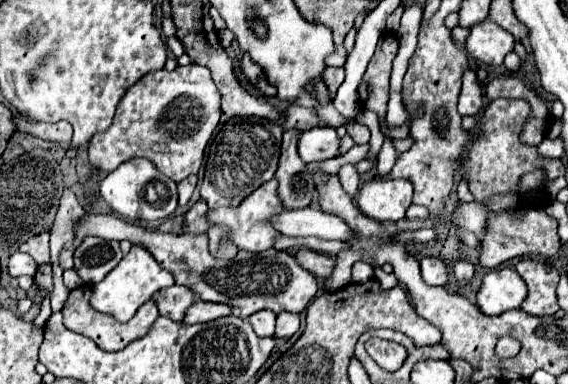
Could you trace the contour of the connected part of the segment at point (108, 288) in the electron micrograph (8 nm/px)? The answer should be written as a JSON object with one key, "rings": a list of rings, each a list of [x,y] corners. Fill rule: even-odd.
{"rings":[[[133,245],[131,251],[121,259],[121,263],[101,281],[95,285],[93,289],[93,297],[91,297],[91,305],[101,311],[107,313],[111,317],[115,317],[117,321],[125,323],[129,321],[135,311],[151,299],[151,295],[163,287],[171,287],[175,283],[173,275],[169,271],[165,271],[163,267],[159,267],[159,263],[153,259],[153,255],[141,247],[141,245]]]}

